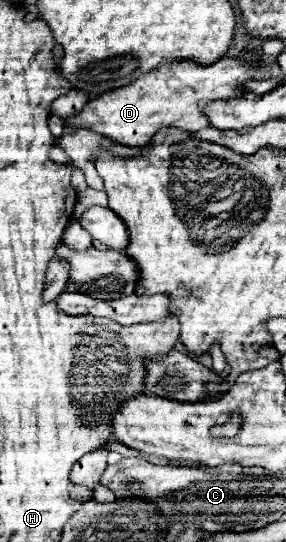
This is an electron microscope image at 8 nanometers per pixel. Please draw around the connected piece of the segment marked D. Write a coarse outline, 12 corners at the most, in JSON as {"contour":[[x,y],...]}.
{"contour":[[257,62],[163,64],[65,120],[121,146],[197,132]]}

